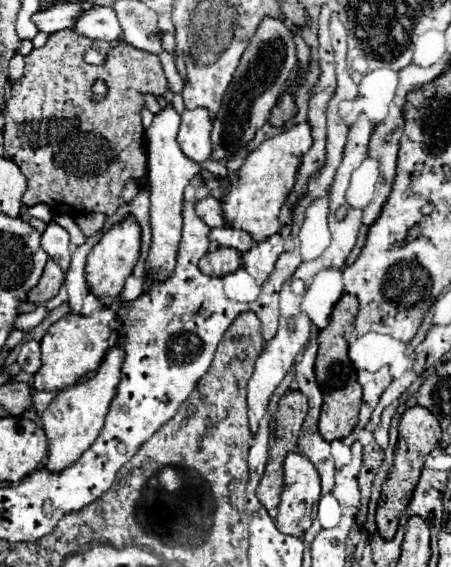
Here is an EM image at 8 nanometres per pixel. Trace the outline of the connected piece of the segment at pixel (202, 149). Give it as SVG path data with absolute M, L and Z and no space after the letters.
M204 108L184 110L178 132L178 144L192 162L200 164L210 158L212 152L210 130L212 130L212 120L208 116L208 110Z

